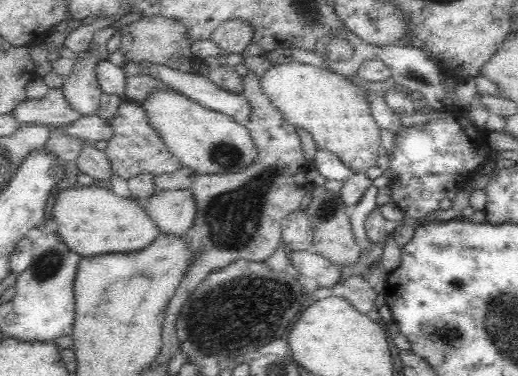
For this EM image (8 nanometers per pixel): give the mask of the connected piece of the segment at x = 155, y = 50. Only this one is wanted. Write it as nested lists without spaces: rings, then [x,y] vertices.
[[[151,16],[124,26],[120,51],[131,61],[157,63],[183,72],[195,72],[189,67],[191,63],[198,62],[201,58],[191,55],[190,43],[190,40],[186,39],[186,28],[180,22],[162,16]]]

